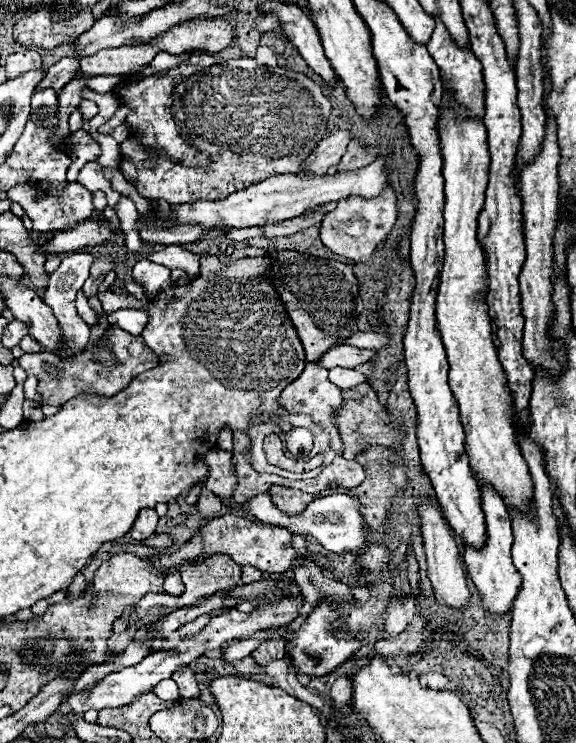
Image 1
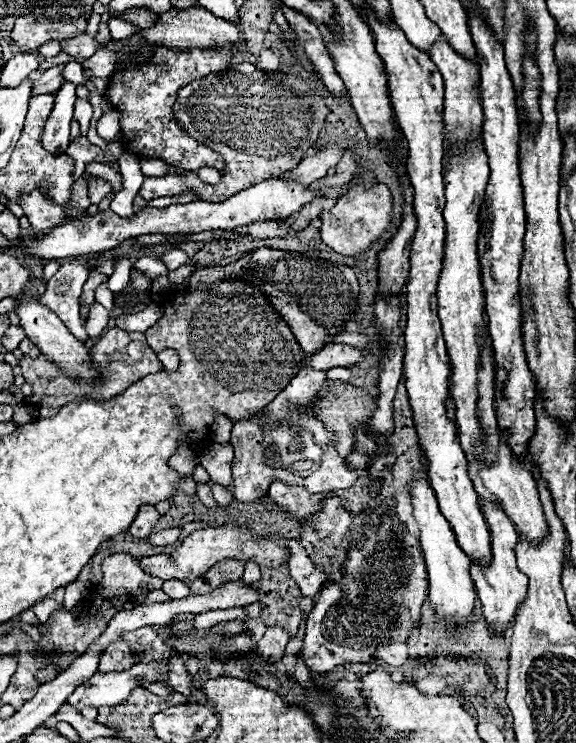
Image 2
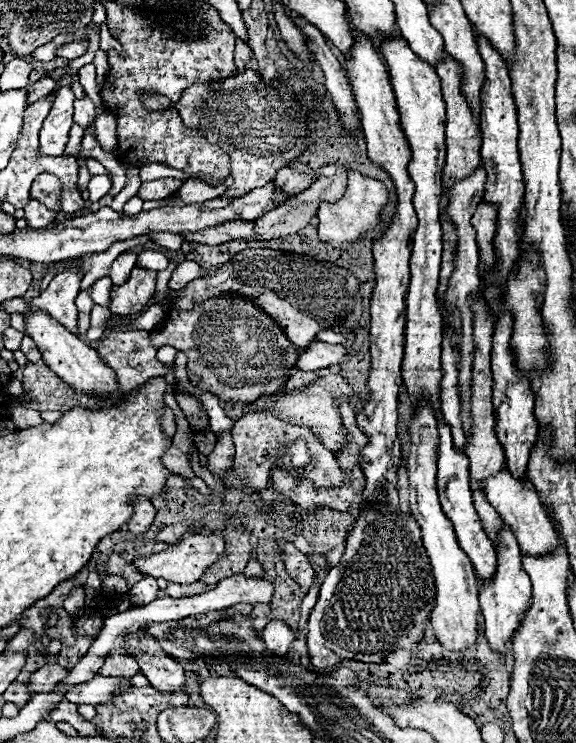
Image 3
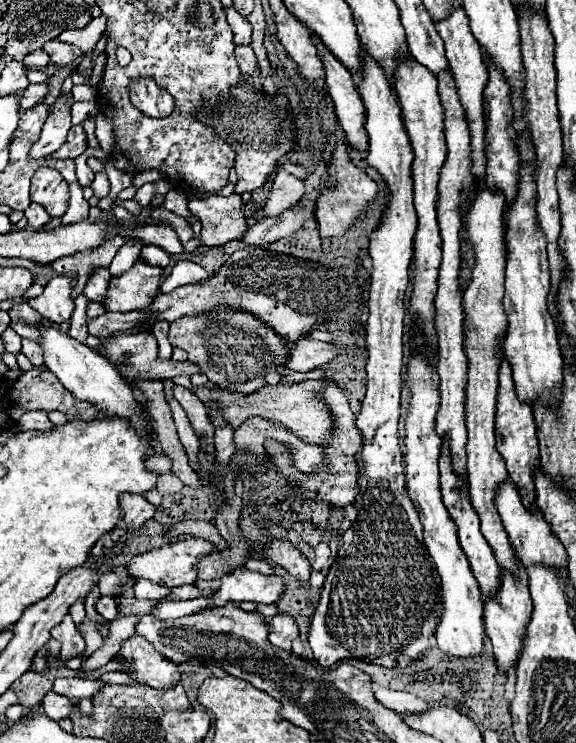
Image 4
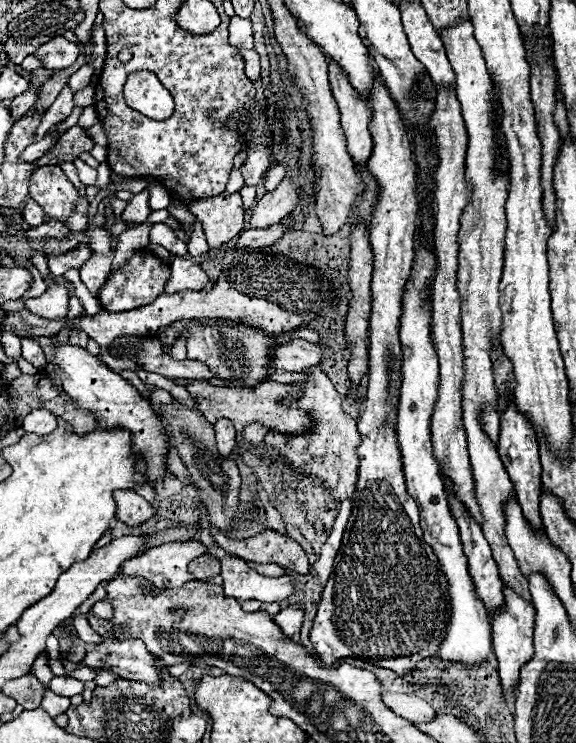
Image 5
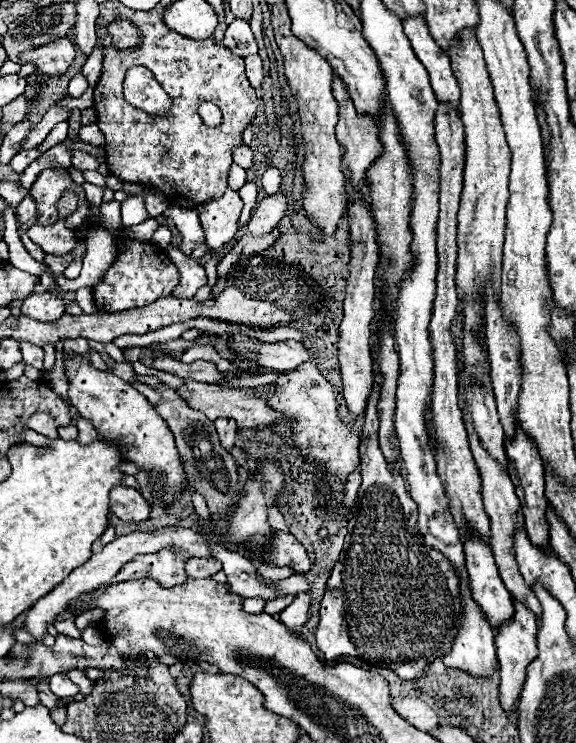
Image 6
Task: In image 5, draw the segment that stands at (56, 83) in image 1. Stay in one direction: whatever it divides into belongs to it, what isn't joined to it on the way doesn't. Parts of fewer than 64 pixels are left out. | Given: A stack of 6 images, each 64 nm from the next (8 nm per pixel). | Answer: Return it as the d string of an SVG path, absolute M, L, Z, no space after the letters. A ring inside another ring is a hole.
M30 88L30 90L22 92L20 96L16 96L14 100L10 100L10 112L14 112L14 118L18 120L18 118L26 116L26 112L32 108L34 100L36 100L36 90L34 88Z

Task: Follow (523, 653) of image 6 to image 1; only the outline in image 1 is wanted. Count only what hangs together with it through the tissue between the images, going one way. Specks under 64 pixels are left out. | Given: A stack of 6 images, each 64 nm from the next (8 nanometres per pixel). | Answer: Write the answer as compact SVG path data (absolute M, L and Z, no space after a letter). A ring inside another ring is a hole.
M484 488L482 510L486 514L488 540L486 540L482 550L468 548L464 552L464 562L466 562L466 568L468 568L468 574L470 574L472 582L478 588L478 594L482 596L482 606L486 608L486 612L502 616L502 614L510 612L510 608L514 604L514 596L518 596L518 592L522 588L522 576L518 576L518 572L516 572L516 568L512 564L512 554L510 554L510 544L514 540L510 514L508 514L502 498L490 488Z

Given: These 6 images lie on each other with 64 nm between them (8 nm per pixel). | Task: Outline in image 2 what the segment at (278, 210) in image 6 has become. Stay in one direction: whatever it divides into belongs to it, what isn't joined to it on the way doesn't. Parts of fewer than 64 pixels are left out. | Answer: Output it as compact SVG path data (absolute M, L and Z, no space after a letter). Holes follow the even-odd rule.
M330 146L322 152L318 152L316 156L302 158L302 162L294 170L284 172L284 176L280 176L280 180L296 180L300 184L312 184L318 178L326 176L326 170L330 166L336 166L340 158L342 158L342 150L338 146Z

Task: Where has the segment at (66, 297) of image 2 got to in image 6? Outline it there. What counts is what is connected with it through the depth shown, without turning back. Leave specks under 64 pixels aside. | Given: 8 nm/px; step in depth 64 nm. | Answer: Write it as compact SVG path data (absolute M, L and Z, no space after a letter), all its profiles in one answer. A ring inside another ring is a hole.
M54 292L54 294L40 294L40 296L28 296L22 302L22 314L30 316L32 320L42 320L42 322L50 322L50 320L58 320L58 316L64 314L64 302L62 302L62 292Z

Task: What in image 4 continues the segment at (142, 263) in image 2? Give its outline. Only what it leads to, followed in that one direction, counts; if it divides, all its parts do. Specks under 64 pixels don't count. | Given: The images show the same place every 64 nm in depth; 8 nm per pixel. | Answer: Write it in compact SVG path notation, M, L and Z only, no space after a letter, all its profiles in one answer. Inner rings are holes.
M148 244L142 248L142 254L140 254L142 260L146 260L148 264L152 264L155 267L166 268L171 260L168 254L162 248L154 246L154 244Z

